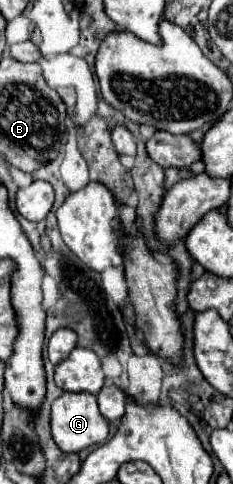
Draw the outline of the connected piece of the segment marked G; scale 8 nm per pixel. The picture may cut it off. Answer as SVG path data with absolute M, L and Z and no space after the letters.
M63 393L51 409L51 433L55 443L65 453L79 453L81 449L97 443L105 443L109 435L109 423L97 409L97 399L93 393Z

